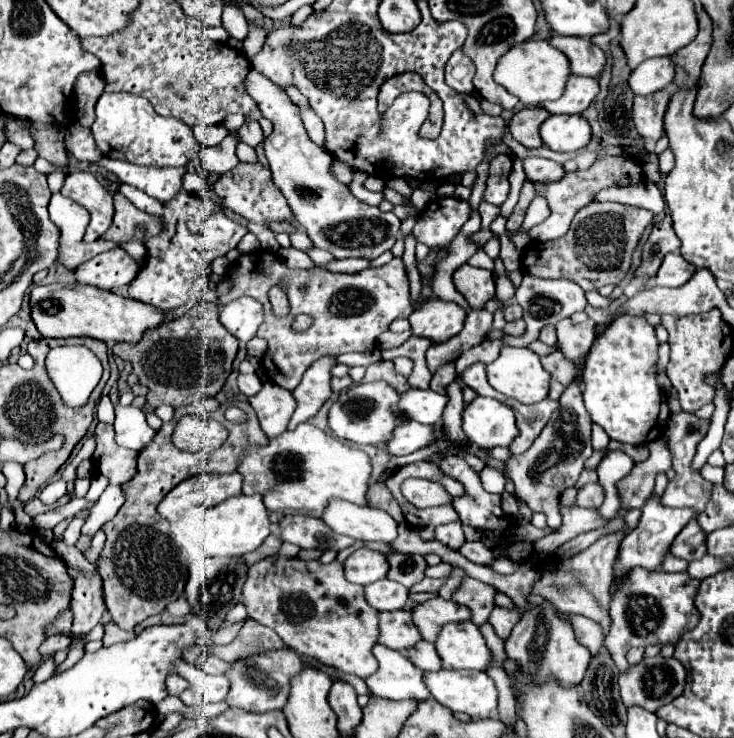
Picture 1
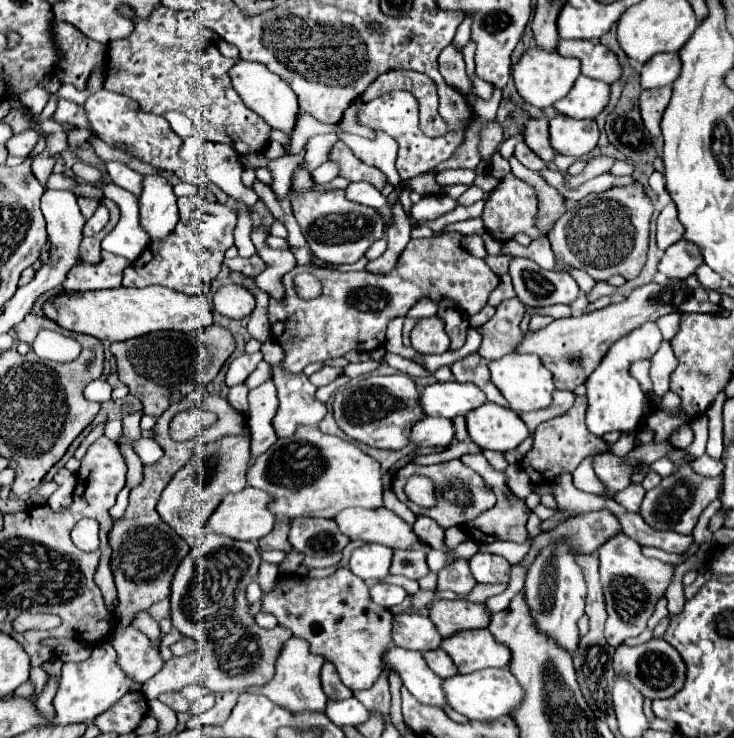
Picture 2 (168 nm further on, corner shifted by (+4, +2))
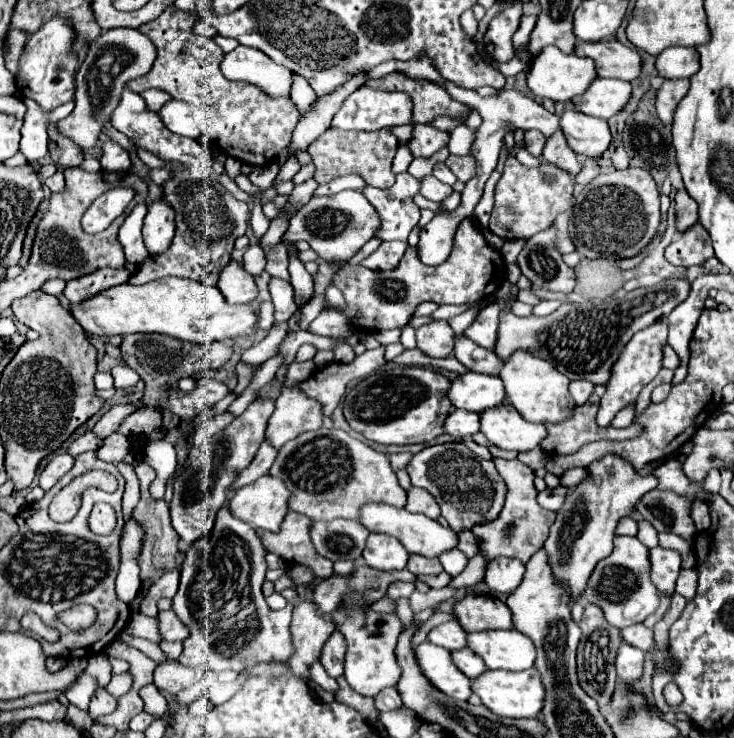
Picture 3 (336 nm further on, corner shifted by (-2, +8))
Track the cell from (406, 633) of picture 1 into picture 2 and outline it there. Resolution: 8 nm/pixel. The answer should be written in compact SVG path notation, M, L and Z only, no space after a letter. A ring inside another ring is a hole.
M399 614L393 620L393 642L395 646L407 650L429 652L437 650L443 642L443 636L435 624L423 614Z

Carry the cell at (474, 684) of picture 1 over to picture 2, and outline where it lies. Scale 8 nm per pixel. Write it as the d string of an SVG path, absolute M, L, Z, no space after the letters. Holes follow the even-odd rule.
M487 668L463 676L457 674L455 678L445 680L443 690L447 694L447 702L471 720L497 720L501 716L509 716L525 696L521 684L507 668Z

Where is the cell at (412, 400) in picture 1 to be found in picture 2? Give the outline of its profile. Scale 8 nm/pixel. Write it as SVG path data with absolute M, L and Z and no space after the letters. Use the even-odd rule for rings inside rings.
M437 382L421 392L421 406L427 416L465 416L485 402L487 398L483 390L477 388L473 382Z

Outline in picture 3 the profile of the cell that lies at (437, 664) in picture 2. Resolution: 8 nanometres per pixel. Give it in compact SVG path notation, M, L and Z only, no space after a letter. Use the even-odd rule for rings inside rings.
M463 648L463 650L457 650L457 652L451 652L451 660L453 664L469 678L477 678L481 672L485 672L485 664L483 660L469 648Z

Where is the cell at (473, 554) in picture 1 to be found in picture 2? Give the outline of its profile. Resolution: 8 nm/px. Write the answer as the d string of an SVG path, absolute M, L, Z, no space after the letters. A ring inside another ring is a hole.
M475 554L471 560L471 572L477 582L483 584L507 584L511 574L511 564L495 554Z

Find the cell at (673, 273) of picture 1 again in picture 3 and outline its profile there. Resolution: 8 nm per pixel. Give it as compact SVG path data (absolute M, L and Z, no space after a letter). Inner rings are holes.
M695 224L687 232L679 236L679 240L671 242L665 250L665 258L673 266L693 266L703 264L713 256L713 246L707 230L701 224Z

